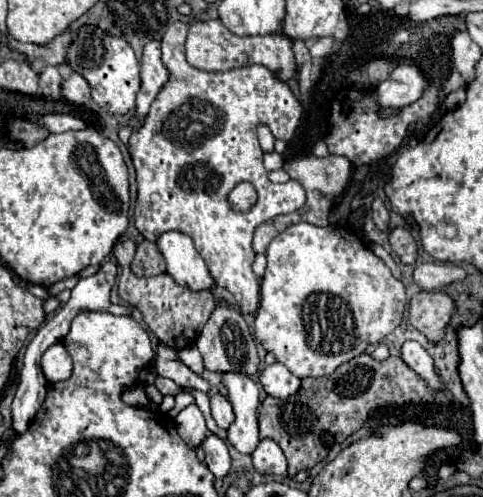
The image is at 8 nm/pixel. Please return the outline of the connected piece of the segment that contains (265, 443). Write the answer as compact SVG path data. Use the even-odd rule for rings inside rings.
M261 439L253 451L253 465L263 475L287 475L287 461L279 445L271 439Z

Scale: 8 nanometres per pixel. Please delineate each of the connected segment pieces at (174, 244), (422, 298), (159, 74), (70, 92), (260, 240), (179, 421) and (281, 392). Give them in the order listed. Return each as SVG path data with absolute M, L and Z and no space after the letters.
M167 231L157 237L157 247L167 263L167 273L179 283L193 291L211 289L213 279L207 271L205 261L195 251L191 237L179 231Z
M423 291L409 301L409 321L431 343L439 343L455 311L455 301L443 291Z
M149 41L141 57L141 89L137 93L137 107L135 107L137 117L147 115L153 99L167 83L167 77L169 77L167 67L161 61L161 43Z
M71 73L67 79L63 79L61 95L75 105L87 105L91 101L91 89L79 73Z
M275 217L275 219L271 219L271 221L263 223L263 225L259 225L257 231L255 231L255 239L253 239L253 251L255 253L265 253L267 247L269 247L269 243L271 243L271 239L277 233L281 233L281 231L283 231L283 227L279 225L279 217Z
M193 403L189 407L185 407L177 417L175 417L175 425L179 435L183 437L183 441L187 441L187 445L191 445L191 449L197 449L203 439L207 437L207 427L205 427L205 417L199 411L199 407Z
M273 363L261 371L261 385L267 391L267 395L287 399L299 389L301 381L285 365Z

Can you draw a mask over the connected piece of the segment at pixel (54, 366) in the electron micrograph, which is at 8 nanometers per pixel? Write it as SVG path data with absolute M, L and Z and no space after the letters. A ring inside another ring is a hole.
M55 343L55 345L51 345L51 349L47 349L43 353L41 369L43 369L43 375L47 377L49 383L65 381L67 377L71 377L73 363L71 363L71 355L67 353L63 343Z

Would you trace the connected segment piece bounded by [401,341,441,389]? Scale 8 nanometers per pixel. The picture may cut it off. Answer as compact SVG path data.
M405 341L401 345L401 357L415 373L419 373L429 383L431 389L441 389L439 377L433 367L433 357L417 341Z

